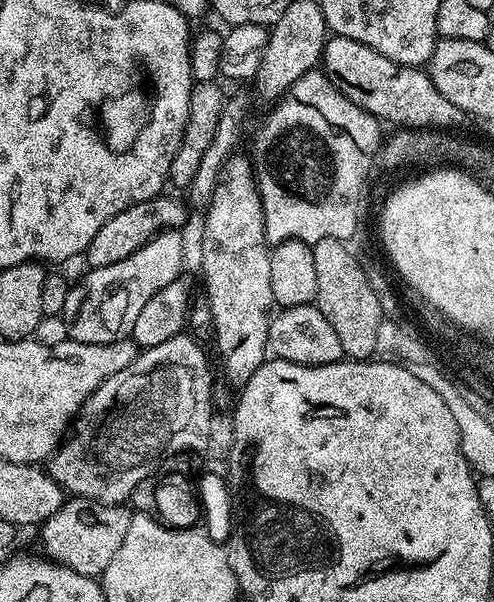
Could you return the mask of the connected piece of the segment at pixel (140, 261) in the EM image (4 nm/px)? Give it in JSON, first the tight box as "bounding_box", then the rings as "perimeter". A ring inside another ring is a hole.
{"bounding_box":[63,229,185,343],"perimeter":[[[166,229],[153,236],[153,240],[150,243],[144,243],[139,250],[135,253],[131,253],[131,257],[123,257],[123,261],[115,261],[115,265],[107,265],[106,267],[95,267],[86,270],[86,275],[82,277],[78,283],[74,282],[70,286],[67,293],[67,305],[65,306],[63,315],[64,318],[70,320],[69,325],[69,337],[72,342],[75,343],[110,343],[111,341],[119,341],[126,337],[132,336],[133,326],[135,320],[138,319],[139,313],[143,313],[143,305],[147,305],[147,301],[151,301],[151,297],[155,297],[155,293],[159,293],[159,289],[165,285],[171,285],[171,281],[175,281],[182,274],[181,262],[185,259],[185,243],[181,240],[182,232],[177,229]]]}

